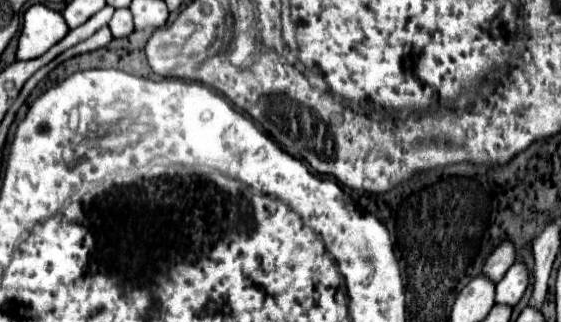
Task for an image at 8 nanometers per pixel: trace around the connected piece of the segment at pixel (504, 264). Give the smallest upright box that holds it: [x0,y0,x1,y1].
[483,241,515,283]

